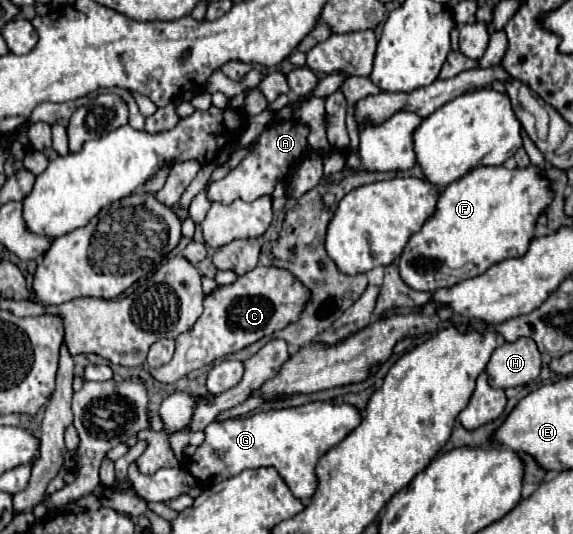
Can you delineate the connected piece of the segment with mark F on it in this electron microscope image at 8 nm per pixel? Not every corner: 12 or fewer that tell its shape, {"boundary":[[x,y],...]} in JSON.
{"boundary":[[538,167],[450,183],[400,255],[416,291],[520,257],[552,189]]}

